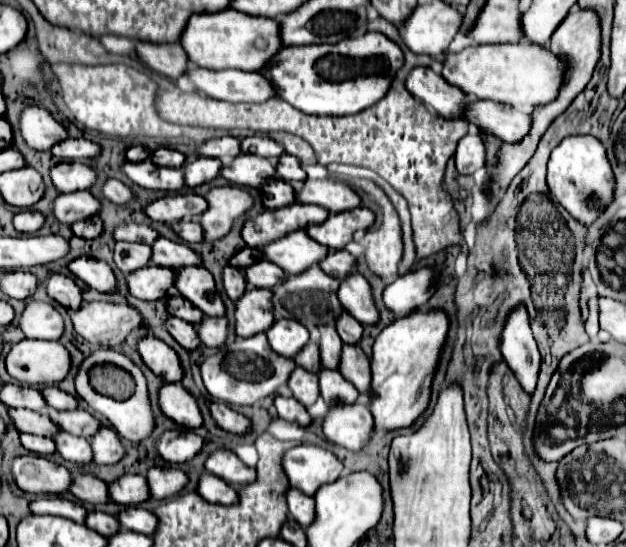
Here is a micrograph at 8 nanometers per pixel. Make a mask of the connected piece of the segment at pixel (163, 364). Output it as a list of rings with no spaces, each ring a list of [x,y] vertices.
[[[144,337],[138,343],[138,353],[142,355],[148,369],[152,369],[166,383],[180,383],[184,377],[184,369],[174,349],[170,349],[164,341]]]

